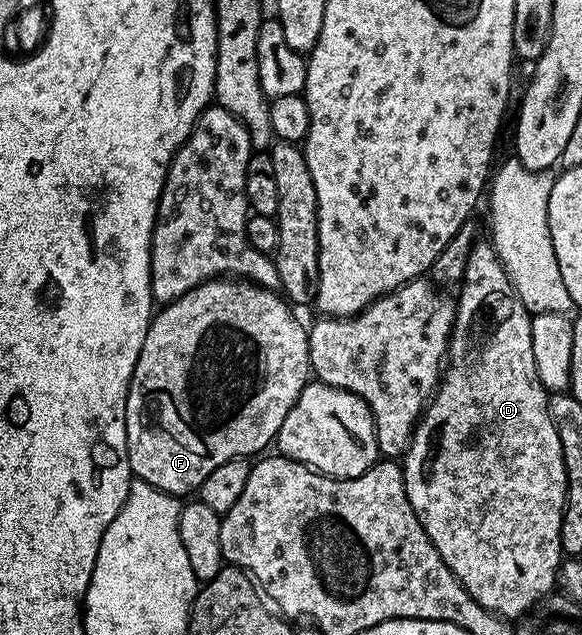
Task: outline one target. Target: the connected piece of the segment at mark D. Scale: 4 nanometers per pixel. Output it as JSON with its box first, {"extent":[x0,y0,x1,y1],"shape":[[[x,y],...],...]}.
{"extent":[401,240,566,619],"shape":[[[475,240],[466,270],[456,293],[454,307],[454,329],[450,333],[450,343],[444,358],[444,368],[440,380],[426,406],[414,433],[410,437],[410,446],[401,458],[402,478],[406,484],[408,503],[412,503],[412,511],[416,511],[416,519],[424,527],[428,539],[440,551],[444,563],[456,575],[456,579],[480,603],[480,607],[491,609],[500,617],[521,619],[544,597],[555,592],[558,585],[558,570],[562,568],[564,554],[562,552],[562,512],[566,509],[566,468],[564,455],[560,447],[560,435],[556,431],[554,421],[550,418],[548,390],[540,383],[540,375],[536,375],[536,359],[532,355],[531,314],[519,299],[518,292],[506,274],[506,266],[500,263],[498,250],[489,240]]]}

